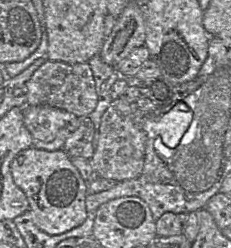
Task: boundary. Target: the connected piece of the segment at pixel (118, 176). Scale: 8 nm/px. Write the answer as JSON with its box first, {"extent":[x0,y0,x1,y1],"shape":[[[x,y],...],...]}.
{"extent":[89,99,146,182],"shape":[[[120,99],[112,100],[101,117],[99,138],[89,159],[93,175],[117,182],[137,178],[143,168],[146,135],[132,121],[135,108]]]}

